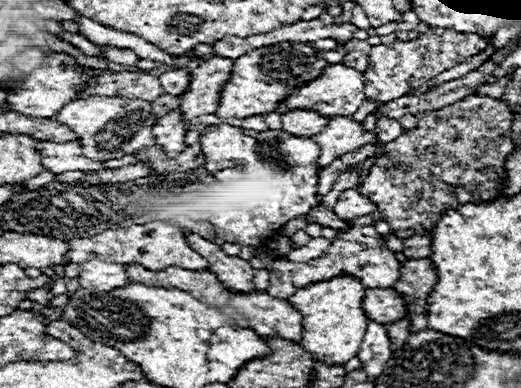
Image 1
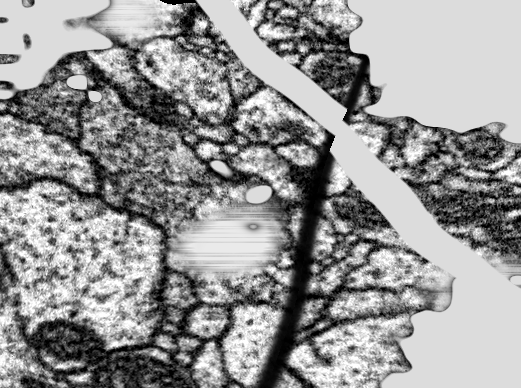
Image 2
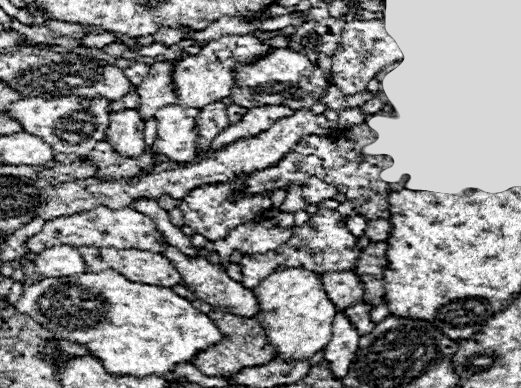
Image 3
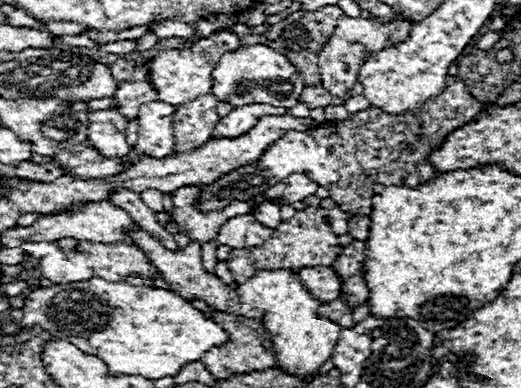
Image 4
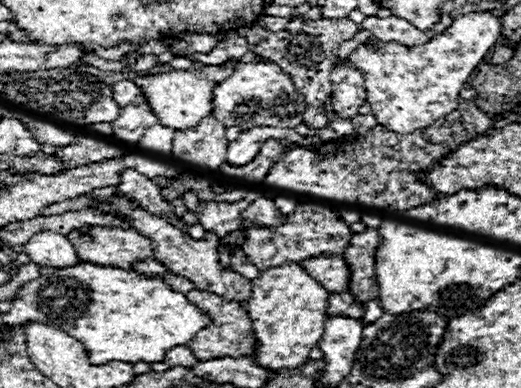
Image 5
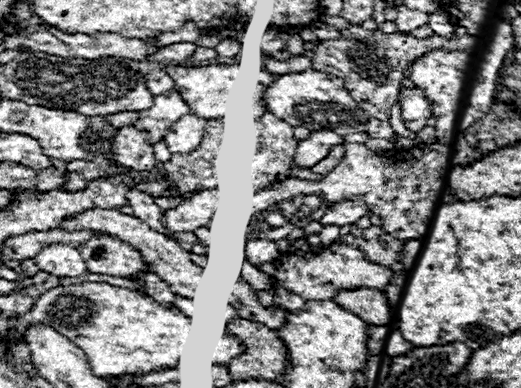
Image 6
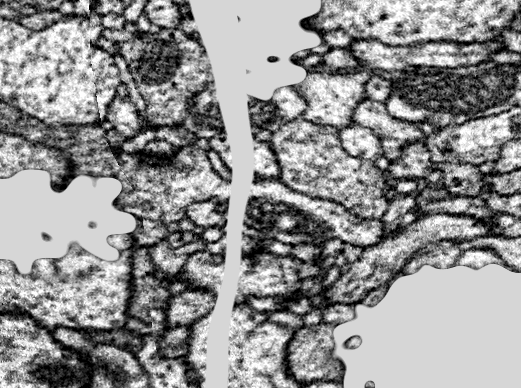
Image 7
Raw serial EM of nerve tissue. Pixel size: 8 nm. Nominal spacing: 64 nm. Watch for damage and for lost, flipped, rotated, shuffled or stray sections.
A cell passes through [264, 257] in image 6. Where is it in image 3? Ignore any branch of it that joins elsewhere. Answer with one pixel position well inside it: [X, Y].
[212, 212]

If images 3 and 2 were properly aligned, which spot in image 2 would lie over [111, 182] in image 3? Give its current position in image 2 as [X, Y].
[435, 200]

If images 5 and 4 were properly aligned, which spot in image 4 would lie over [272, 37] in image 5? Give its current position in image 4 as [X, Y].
[262, 24]

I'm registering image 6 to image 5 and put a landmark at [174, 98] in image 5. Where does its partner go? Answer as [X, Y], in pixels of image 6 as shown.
[214, 89]

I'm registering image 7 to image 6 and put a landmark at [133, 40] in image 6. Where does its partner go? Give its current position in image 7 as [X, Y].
[395, 47]

